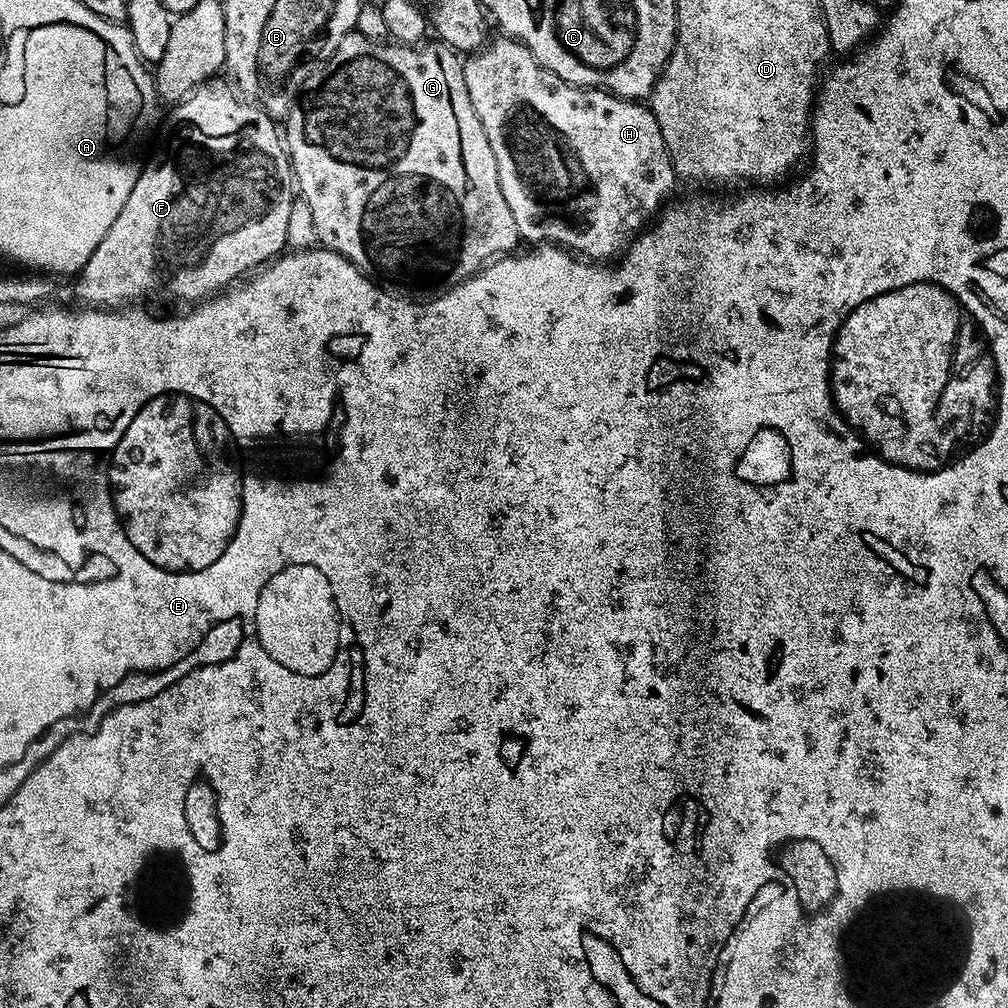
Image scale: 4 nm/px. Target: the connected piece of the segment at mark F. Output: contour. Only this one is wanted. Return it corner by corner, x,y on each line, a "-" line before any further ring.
220,79
205,80
183,100
171,105
172,113
165,118
164,125
160,128
160,141
157,142
152,157
143,161
140,176
134,182
134,190
130,190
130,198
126,198
126,206
122,206
118,218
114,218
114,226
110,226
110,230
106,230
106,234
97,239
96,249
88,255
88,261
75,277
76,296
80,299
77,301
88,306
120,306
125,302
140,302
143,296
152,296
155,292
165,292
166,295
177,296
180,300
200,302
227,289
237,278
285,251
288,244
289,208
294,199
294,177
281,129
277,121
275,124
268,117
266,109
239,100
232,93
233,85
227,79

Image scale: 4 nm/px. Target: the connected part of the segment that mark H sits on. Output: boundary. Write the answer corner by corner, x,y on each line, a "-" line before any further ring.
500,34
497,40
490,40
483,46
477,47
463,61
466,90
470,94
470,102
474,102
474,114
478,114
482,122
482,130
486,130
490,150
494,150
494,162
498,162
498,182
502,186
502,198
506,198
506,206
510,206
510,214
514,214
514,222
518,226
521,237
525,241
532,240
528,242
547,242
563,246
584,258
608,258
604,256
614,253
620,243
622,246
629,238
635,237
661,211
665,203
664,195
671,190
672,183
677,183
678,180
672,168
672,158
668,155
668,143
662,138
662,130
658,126
655,114
647,103
626,100
602,88
566,83
562,78
558,78
558,74
546,70
538,63
526,45
519,40
513,40
507,34

